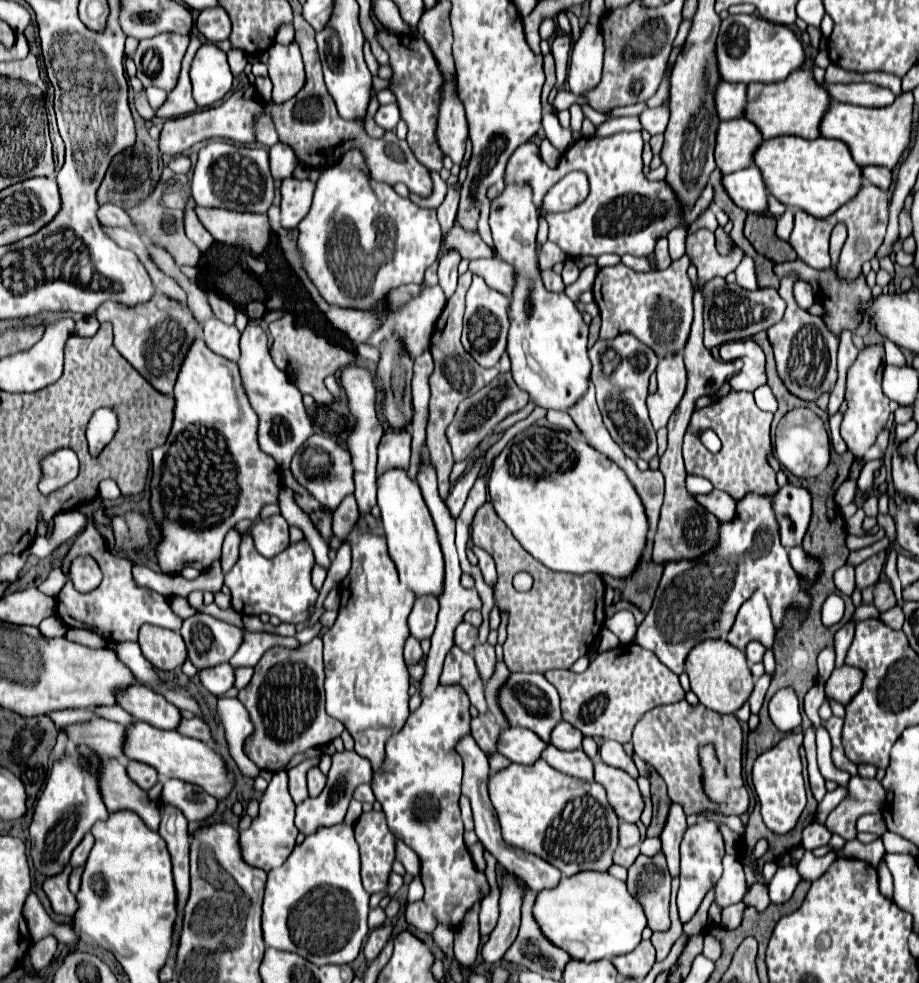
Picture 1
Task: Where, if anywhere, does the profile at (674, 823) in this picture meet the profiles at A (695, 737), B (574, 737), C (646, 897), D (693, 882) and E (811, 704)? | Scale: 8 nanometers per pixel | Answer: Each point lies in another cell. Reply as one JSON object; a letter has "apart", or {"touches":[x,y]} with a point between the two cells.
{"A":{"touches":[681,806]},"B":"apart","C":{"touches":[667,863]},"D":{"touches":[679,852]},"E":"apart"}

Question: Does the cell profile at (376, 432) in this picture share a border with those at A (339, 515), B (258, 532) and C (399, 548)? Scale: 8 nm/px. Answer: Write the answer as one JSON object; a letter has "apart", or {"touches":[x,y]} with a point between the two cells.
{"A":{"touches":[357,506]},"B":"apart","C":{"touches":[376,490]}}

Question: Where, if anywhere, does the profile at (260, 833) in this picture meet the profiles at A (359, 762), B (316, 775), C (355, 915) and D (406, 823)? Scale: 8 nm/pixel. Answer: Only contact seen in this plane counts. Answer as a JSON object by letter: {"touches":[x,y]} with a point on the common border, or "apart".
{"A":{"touches":[294,818]},"B":"apart","C":{"touches":[284,860]},"D":"apart"}

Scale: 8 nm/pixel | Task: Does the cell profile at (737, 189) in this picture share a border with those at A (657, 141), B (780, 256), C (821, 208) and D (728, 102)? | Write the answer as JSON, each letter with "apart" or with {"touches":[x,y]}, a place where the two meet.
{"A":"apart","B":{"touches":[756,212]},"C":{"touches":[763,177]},"D":"apart"}

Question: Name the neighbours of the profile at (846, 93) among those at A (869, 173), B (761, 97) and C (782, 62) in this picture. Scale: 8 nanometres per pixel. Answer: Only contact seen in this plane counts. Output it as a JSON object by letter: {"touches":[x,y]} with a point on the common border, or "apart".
{"A":"apart","B":{"touches":[829,92]},"C":"apart"}

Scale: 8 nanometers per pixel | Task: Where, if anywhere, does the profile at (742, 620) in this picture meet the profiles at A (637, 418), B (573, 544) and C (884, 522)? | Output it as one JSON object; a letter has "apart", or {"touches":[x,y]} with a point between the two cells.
{"A":"apart","B":"apart","C":"apart"}

